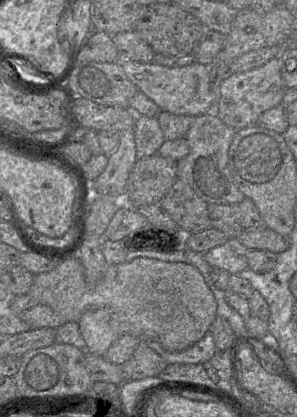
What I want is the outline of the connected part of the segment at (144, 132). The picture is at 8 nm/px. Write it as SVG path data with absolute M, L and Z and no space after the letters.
M135 116L134 134L137 159L156 154L165 141L158 119L153 116Z

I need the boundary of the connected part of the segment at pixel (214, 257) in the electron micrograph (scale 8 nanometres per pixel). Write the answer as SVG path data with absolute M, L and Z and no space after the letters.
M237 238L228 239L223 245L212 248L204 253L204 259L212 268L238 275L248 269L248 250Z

